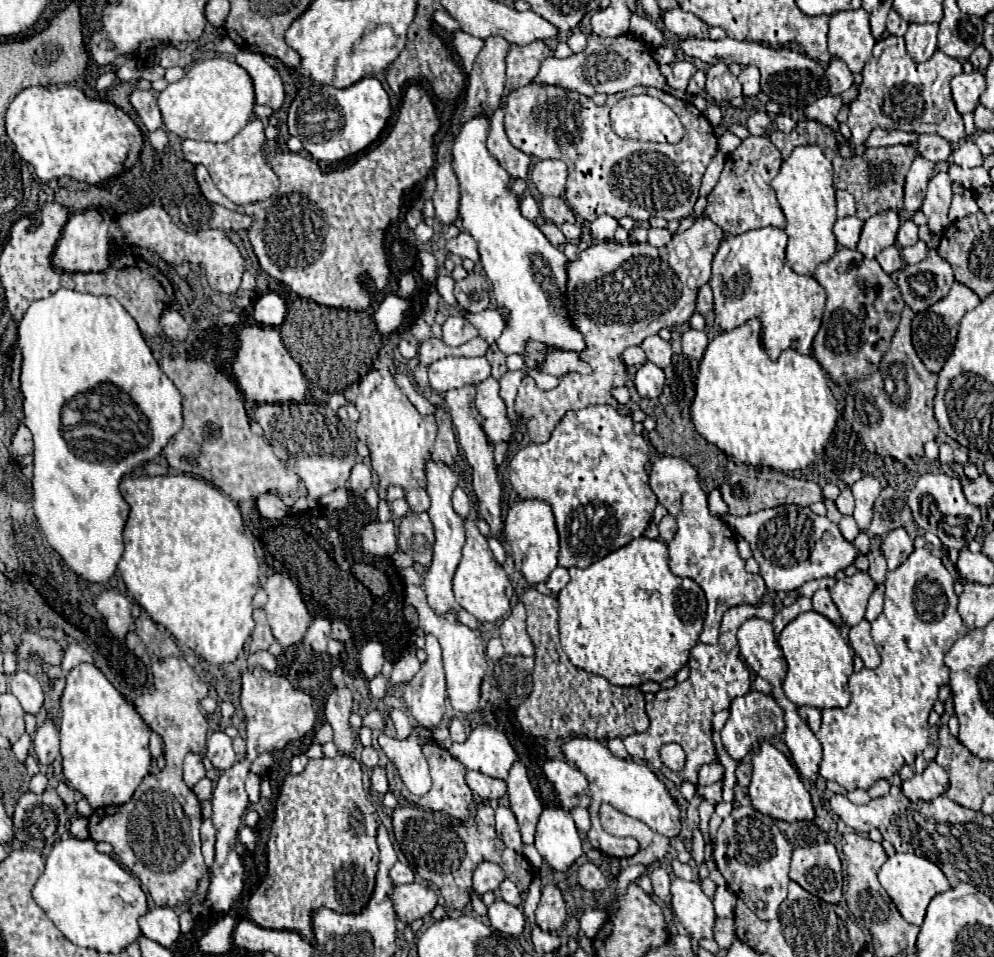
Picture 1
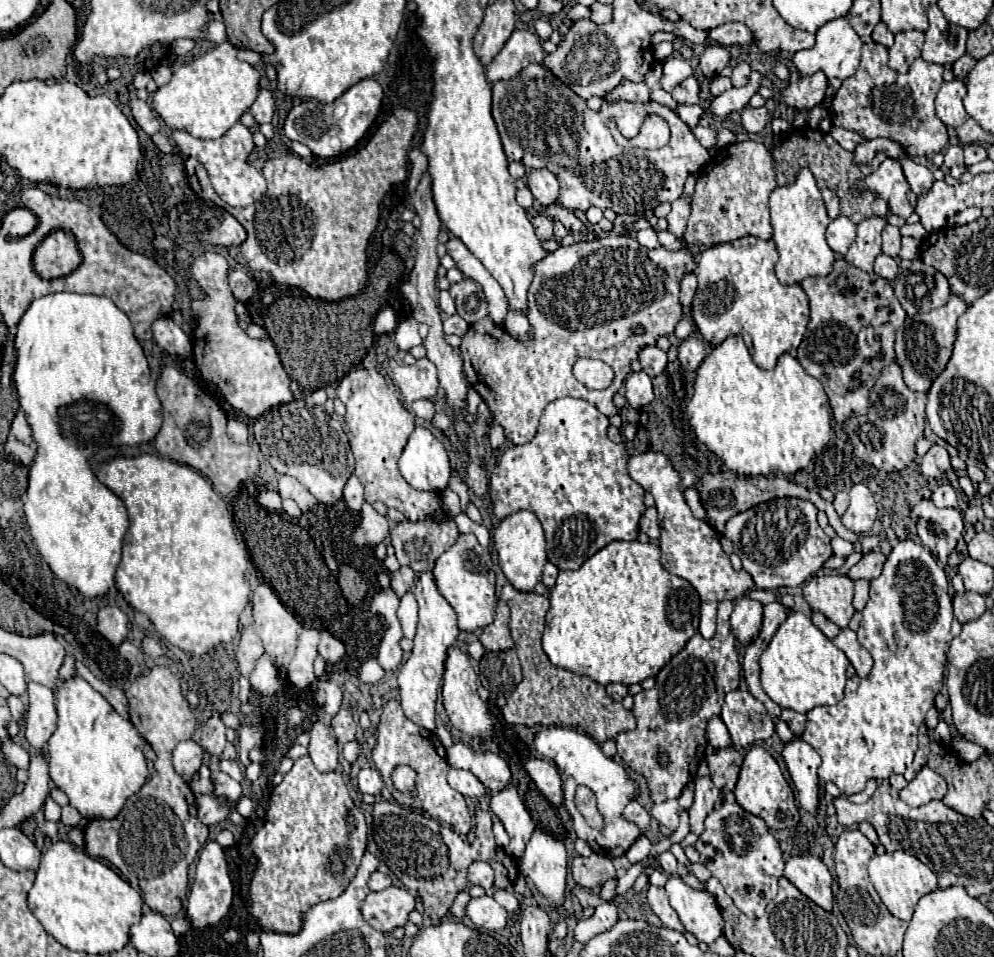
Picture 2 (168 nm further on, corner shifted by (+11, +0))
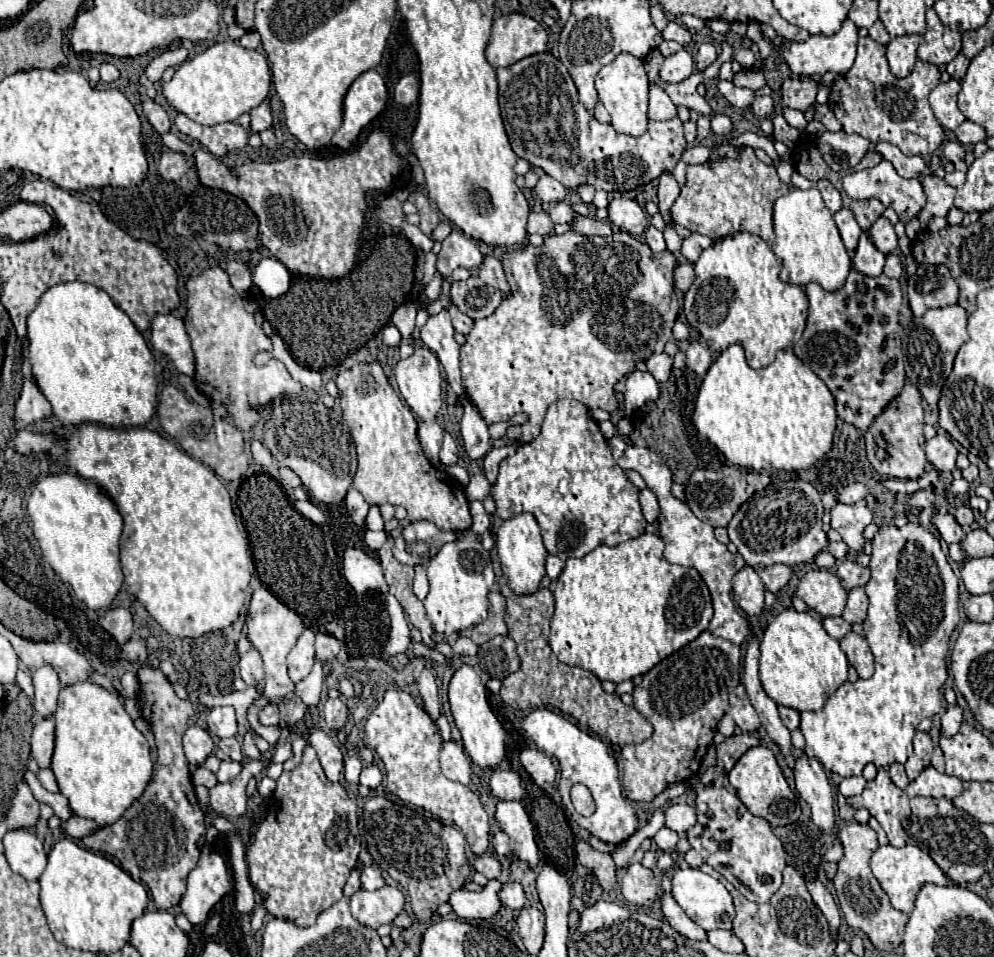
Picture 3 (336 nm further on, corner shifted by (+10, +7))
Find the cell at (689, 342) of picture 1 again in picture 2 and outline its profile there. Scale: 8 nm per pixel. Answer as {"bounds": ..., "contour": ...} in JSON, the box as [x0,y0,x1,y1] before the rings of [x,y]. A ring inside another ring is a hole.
{"bounds":[679,338,707,370],"contour":[[[687,338],[679,346],[679,362],[683,370],[697,370],[705,356],[707,356],[705,344],[697,338]]]}

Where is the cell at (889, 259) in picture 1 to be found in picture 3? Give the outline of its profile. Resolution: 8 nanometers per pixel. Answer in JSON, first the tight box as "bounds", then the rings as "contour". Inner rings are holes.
{"bounds":[884,253,904,279],"contour":[[[894,253],[886,255],[884,275],[888,275],[888,277],[894,277],[894,279],[900,279],[900,277],[902,277],[902,273],[904,273],[904,265],[902,265],[900,257],[898,257],[898,255],[894,255]]]}

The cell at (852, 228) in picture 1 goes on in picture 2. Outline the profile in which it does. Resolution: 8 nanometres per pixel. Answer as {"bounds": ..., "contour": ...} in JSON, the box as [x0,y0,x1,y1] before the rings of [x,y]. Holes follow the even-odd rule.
{"bounds":[827,216,857,256],"contour":[[[837,216],[827,226],[827,242],[829,242],[831,250],[841,256],[845,256],[845,252],[853,244],[855,234],[857,234],[857,226],[847,216]]]}

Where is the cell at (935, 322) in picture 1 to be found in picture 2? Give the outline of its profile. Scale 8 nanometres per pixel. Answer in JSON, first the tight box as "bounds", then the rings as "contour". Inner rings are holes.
{"bounds":[895,294,967,392],"contour":[[[951,294],[945,306],[905,320],[905,326],[897,332],[895,354],[897,364],[901,364],[903,370],[903,380],[909,388],[917,392],[929,392],[929,384],[933,384],[933,380],[945,370],[949,356],[953,352],[953,344],[957,340],[957,320],[965,310],[967,304],[959,296]]]}

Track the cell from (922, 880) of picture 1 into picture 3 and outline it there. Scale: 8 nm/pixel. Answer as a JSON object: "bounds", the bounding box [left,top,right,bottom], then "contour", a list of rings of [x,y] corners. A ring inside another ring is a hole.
{"bounds":[870,845,950,913],"contour":[[[892,845],[878,847],[870,859],[870,869],[872,869],[874,877],[878,879],[878,883],[882,885],[882,889],[886,891],[886,895],[890,897],[890,903],[894,905],[894,909],[898,909],[902,913],[912,911],[916,895],[922,885],[926,885],[926,883],[948,885],[950,883],[948,877],[942,873],[942,869],[938,869],[938,865],[932,861],[932,857],[914,845],[906,845],[900,849],[896,849]]]}

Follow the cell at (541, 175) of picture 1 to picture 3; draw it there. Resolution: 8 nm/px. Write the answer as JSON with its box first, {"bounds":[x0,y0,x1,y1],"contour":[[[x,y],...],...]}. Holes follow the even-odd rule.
{"bounds":[534,173,566,203],"contour":[[[542,173],[536,187],[534,187],[534,193],[544,201],[544,203],[556,203],[556,201],[562,201],[564,195],[566,195],[566,189],[556,181],[552,179],[550,175]]]}

